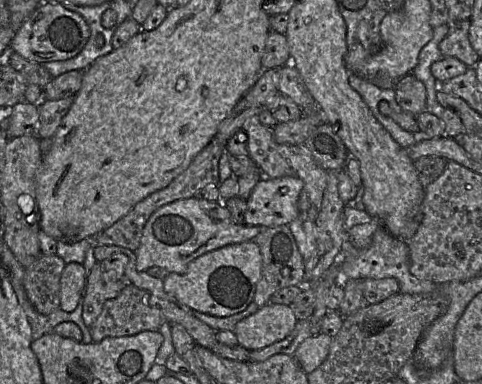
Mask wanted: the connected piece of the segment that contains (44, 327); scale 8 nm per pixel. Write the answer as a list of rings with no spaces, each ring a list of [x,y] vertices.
[[[26,293],[25,298],[26,301],[24,301],[21,308],[25,312],[25,315],[27,316],[27,319],[31,325],[33,340],[40,338],[46,333],[51,333],[55,326],[57,326],[59,323],[71,321],[79,326],[82,332],[82,343],[88,344],[93,341],[90,335],[90,327],[86,326],[82,319],[82,299],[77,308],[72,312],[65,312],[58,308],[47,315],[43,315],[38,313],[31,305]]]

